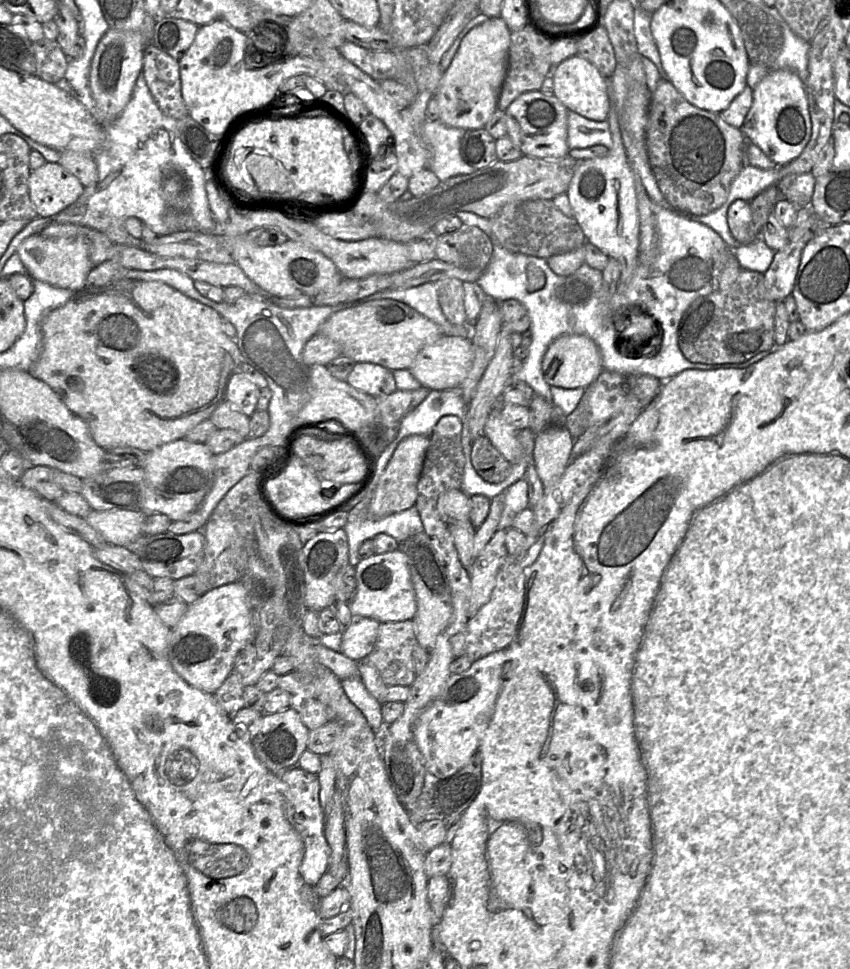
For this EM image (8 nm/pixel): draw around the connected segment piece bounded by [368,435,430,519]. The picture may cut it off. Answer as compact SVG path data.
M411 435L404 438L398 444L393 456L378 480L372 500L368 506L368 517L380 519L415 505L417 485L429 443L430 436Z

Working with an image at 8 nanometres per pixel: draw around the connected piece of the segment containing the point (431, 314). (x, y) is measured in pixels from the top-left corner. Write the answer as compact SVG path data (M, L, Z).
M425 282L407 289L378 291L358 300L356 303L364 303L380 299L392 299L405 303L437 324L446 336L471 338L473 324L468 324L467 326L456 326L445 318L438 301L436 284L434 282Z

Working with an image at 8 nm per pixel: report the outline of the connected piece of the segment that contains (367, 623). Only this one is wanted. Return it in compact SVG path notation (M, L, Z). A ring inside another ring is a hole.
M352 616L350 625L341 629L340 652L355 662L366 660L375 646L380 624L371 618Z

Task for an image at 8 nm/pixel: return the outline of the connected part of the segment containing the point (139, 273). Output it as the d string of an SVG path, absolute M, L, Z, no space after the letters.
M125 268L125 279L162 282L191 299L196 301L201 299L201 294L194 287L194 280L181 271L173 269L146 271Z

